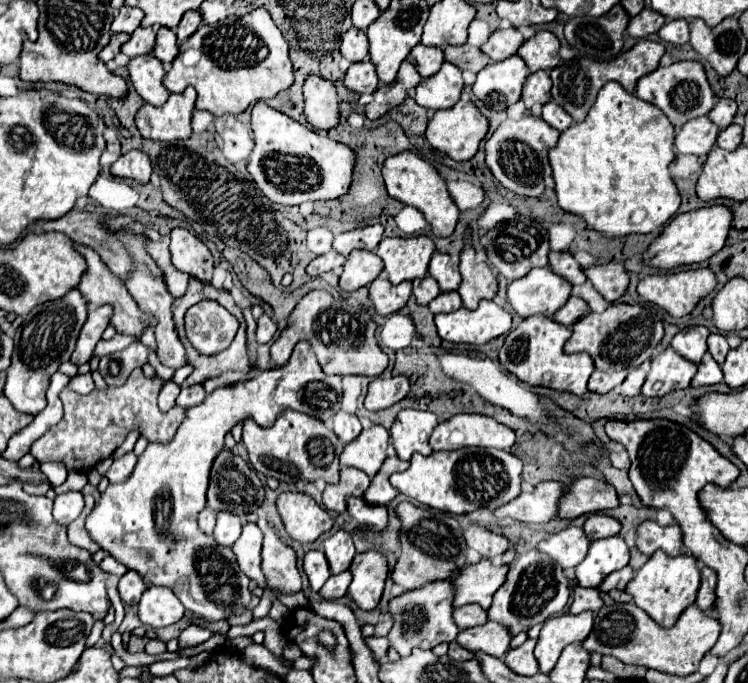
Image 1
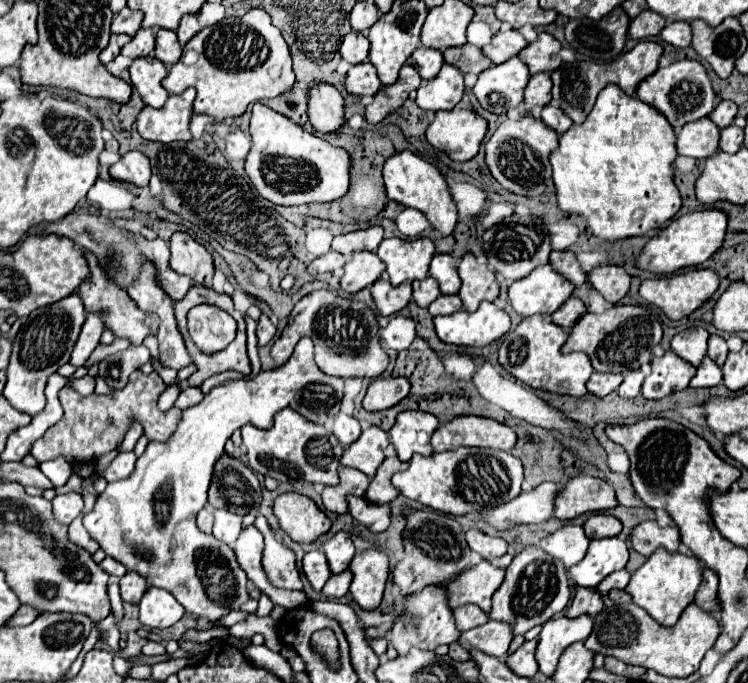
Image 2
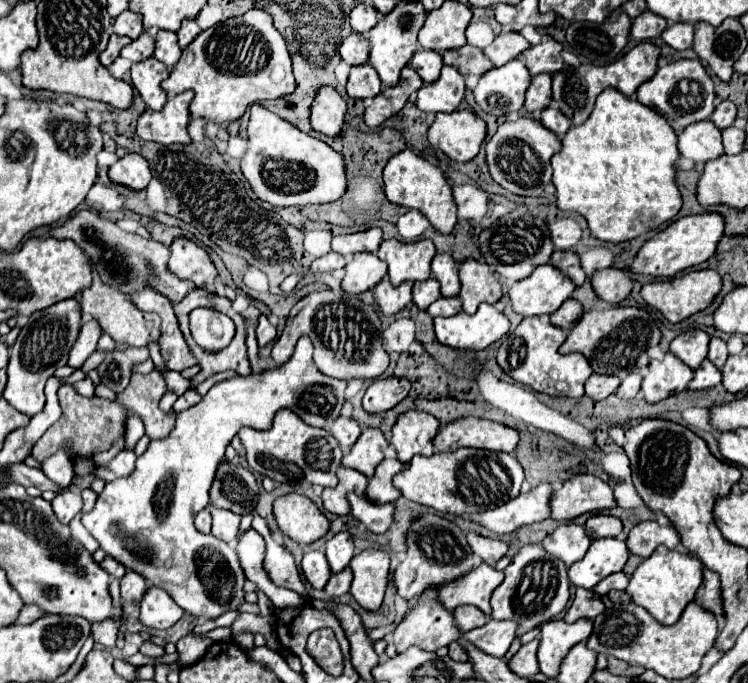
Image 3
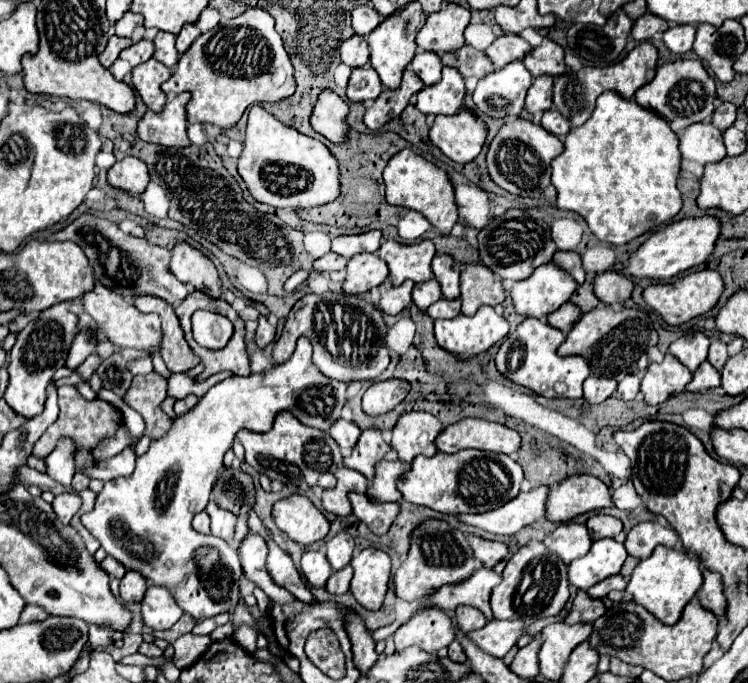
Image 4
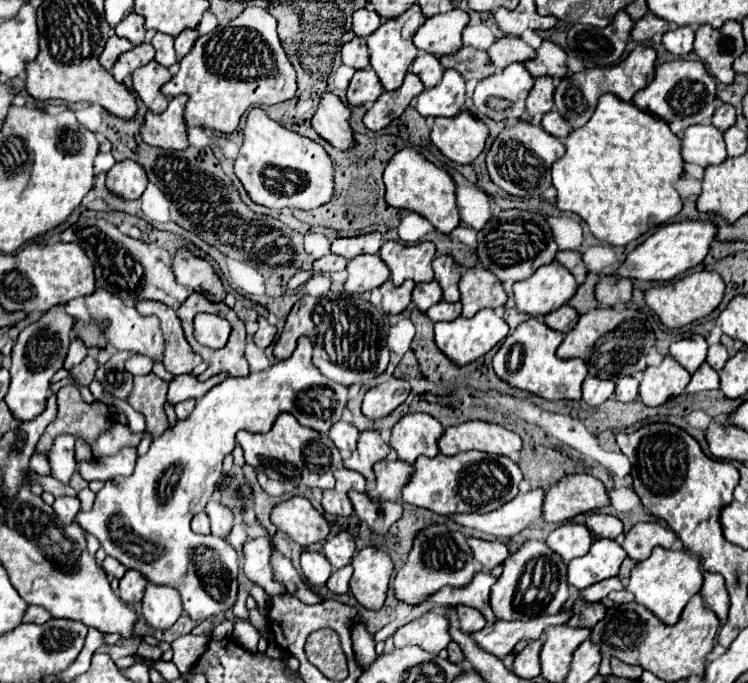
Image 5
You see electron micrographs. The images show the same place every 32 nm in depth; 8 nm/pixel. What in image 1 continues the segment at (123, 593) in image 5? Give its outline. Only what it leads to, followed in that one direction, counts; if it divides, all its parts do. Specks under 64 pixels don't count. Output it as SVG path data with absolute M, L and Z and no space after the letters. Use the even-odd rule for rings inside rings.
M128 570L122 578L120 578L120 584L118 584L118 592L120 592L120 598L126 602L126 604L138 604L140 602L140 596L142 592L146 590L146 584L142 580L142 576L134 570Z

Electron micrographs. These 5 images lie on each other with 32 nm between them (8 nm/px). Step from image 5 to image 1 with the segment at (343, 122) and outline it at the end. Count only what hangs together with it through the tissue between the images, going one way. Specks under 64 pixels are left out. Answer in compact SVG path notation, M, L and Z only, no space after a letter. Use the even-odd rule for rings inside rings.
M310 76L304 84L304 114L316 130L330 130L340 122L340 96L332 82Z

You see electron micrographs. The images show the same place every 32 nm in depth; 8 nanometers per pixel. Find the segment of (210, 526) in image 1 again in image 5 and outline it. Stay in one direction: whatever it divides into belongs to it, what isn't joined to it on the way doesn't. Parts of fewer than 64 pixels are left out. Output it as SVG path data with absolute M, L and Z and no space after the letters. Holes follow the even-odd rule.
M200 512L192 518L192 530L196 534L210 534L210 520L208 520L206 512Z

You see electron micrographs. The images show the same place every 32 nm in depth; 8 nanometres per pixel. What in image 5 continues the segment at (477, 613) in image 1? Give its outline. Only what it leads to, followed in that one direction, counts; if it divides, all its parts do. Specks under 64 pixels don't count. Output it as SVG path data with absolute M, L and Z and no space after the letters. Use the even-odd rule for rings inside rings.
M460 604L460 606L456 606L456 610L458 610L462 632L472 634L472 632L478 632L478 630L482 630L486 626L484 616L476 608L468 608L468 606Z

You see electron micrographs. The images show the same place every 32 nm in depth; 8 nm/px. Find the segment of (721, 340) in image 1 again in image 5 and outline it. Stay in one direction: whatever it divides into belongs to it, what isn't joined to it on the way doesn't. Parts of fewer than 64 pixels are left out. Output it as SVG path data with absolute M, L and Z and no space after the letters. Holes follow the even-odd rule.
M714 344L714 346L708 348L708 358L706 358L706 362L708 362L716 372L720 372L720 370L724 368L726 360L728 360L728 352L726 352L726 348L724 348L722 344Z

